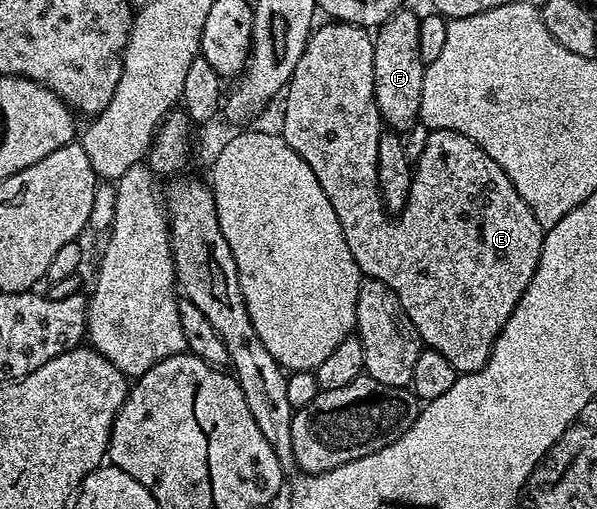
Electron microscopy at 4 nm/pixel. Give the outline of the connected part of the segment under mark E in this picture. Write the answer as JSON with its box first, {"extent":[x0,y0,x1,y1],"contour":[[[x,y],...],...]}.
{"extent":[280,22,545,374],"contour":[[[325,22],[322,28],[321,25],[314,27],[313,31],[309,33],[309,41],[305,43],[305,49],[299,58],[299,62],[295,62],[295,70],[283,92],[284,100],[285,117],[281,120],[280,135],[285,137],[285,141],[291,146],[291,150],[295,150],[295,154],[299,154],[303,158],[303,162],[307,162],[307,166],[311,166],[311,170],[315,170],[315,178],[319,178],[319,186],[323,186],[335,214],[341,219],[347,250],[351,250],[351,254],[357,265],[361,267],[362,273],[368,279],[383,282],[387,286],[391,286],[391,290],[395,290],[395,298],[399,298],[407,318],[411,318],[411,322],[425,348],[443,354],[443,358],[447,358],[447,362],[451,362],[451,366],[455,366],[455,370],[459,374],[477,372],[487,362],[493,344],[497,341],[497,335],[503,330],[507,318],[511,318],[523,290],[527,290],[527,286],[537,269],[539,254],[545,241],[545,232],[540,222],[535,218],[535,214],[531,214],[531,206],[527,206],[527,202],[523,202],[523,198],[519,198],[511,178],[507,178],[507,174],[503,174],[499,162],[487,158],[487,154],[483,150],[479,150],[479,146],[475,146],[475,142],[471,142],[471,138],[463,138],[463,134],[459,134],[450,128],[439,128],[430,131],[426,149],[423,150],[423,154],[414,165],[409,201],[406,202],[406,206],[400,215],[391,218],[381,204],[380,192],[377,189],[377,159],[379,158],[379,140],[383,125],[375,102],[373,36],[357,24]]]}

